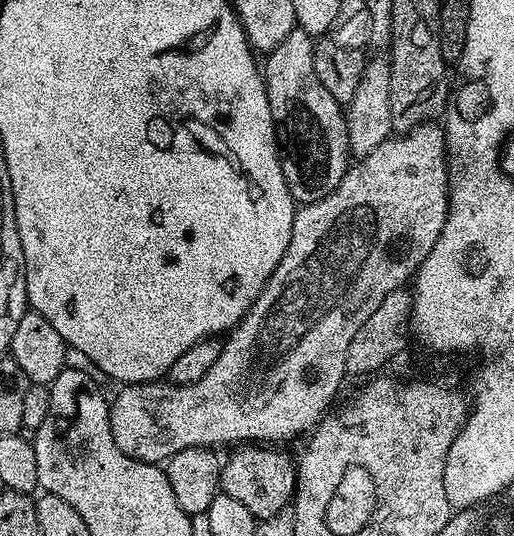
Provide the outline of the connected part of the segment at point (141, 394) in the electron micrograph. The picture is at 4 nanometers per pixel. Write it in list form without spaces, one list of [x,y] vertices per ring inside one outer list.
[[[437,121],[425,122],[412,128],[407,134],[384,139],[380,148],[372,148],[368,156],[355,161],[347,169],[338,187],[328,196],[324,196],[324,200],[308,202],[295,209],[292,236],[288,240],[288,248],[284,256],[280,256],[280,264],[276,264],[272,276],[264,284],[260,296],[254,301],[250,311],[243,316],[233,330],[225,335],[222,351],[216,364],[212,364],[212,368],[208,368],[208,372],[200,380],[187,386],[175,386],[166,380],[136,382],[123,385],[119,389],[122,391],[115,398],[113,396],[109,403],[110,424],[112,436],[115,437],[120,451],[138,461],[162,464],[176,452],[193,446],[219,448],[218,446],[226,446],[229,442],[238,442],[234,444],[282,444],[278,442],[290,442],[293,438],[300,437],[301,434],[309,435],[314,427],[327,417],[328,411],[335,405],[333,404],[334,397],[337,396],[338,389],[342,386],[342,378],[347,377],[345,361],[348,360],[348,348],[352,344],[353,336],[363,327],[364,320],[368,320],[368,316],[376,312],[376,307],[384,301],[384,296],[388,296],[388,292],[403,289],[417,274],[424,256],[432,252],[432,244],[436,244],[440,232],[444,232],[444,220],[448,216],[449,207],[450,176],[446,157],[445,129]]]

